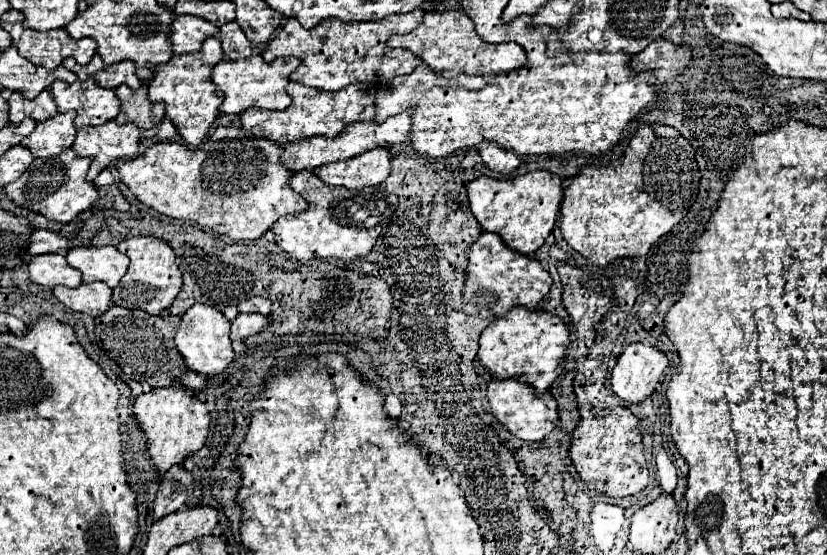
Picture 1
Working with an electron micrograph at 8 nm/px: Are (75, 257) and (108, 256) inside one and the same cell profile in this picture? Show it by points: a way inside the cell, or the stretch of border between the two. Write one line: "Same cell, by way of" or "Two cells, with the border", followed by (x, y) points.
Same cell, by way of (91, 264)

